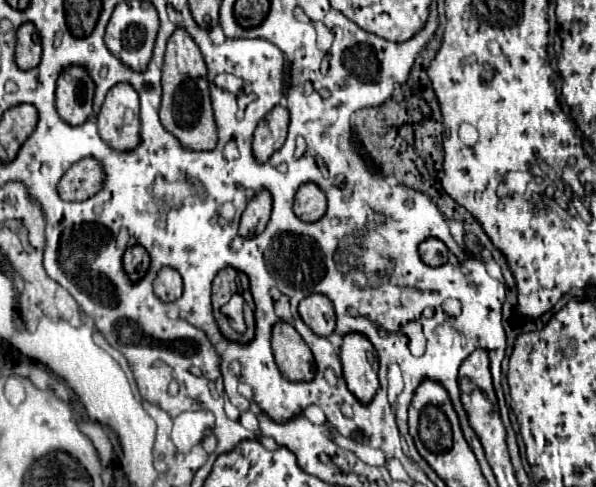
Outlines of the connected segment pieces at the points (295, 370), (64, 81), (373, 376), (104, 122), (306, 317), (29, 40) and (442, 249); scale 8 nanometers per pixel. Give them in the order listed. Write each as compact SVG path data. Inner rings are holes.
M287 322L273 328L273 354L281 374L291 382L311 382L315 378L315 360L305 340Z
M71 66L61 72L57 82L57 112L59 116L71 124L79 126L91 114L93 104L93 82L85 68Z
M347 334L341 346L343 378L361 404L369 404L379 390L379 360L373 344L361 334Z
M129 84L109 90L99 112L99 134L111 148L129 152L139 144L139 96Z
M323 294L303 298L299 302L299 316L317 336L329 336L335 330L335 310L331 300Z
M31 22L23 24L17 30L17 48L15 48L15 62L21 70L31 70L41 60L41 40Z
M427 238L425 242L421 242L419 244L419 254L421 254L421 260L427 266L443 266L451 260L447 246L437 238Z

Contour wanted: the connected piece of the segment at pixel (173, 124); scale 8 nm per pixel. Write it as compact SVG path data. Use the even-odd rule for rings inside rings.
M175 30L167 42L163 64L163 100L159 108L159 120L187 150L213 150L217 146L217 126L213 120L207 66L203 56L185 30Z

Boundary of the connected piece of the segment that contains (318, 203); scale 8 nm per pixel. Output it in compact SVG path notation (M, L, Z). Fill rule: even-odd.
M303 184L295 194L293 210L303 222L317 222L327 210L327 198L315 184Z

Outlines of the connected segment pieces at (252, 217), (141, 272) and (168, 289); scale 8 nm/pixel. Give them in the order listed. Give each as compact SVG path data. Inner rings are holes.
M263 190L247 204L239 222L239 236L255 238L265 230L269 216L271 216L271 196L267 190Z
M143 246L127 248L123 256L123 268L131 282L139 282L149 270L149 254L145 252L145 248Z
M163 268L155 278L155 296L161 302L175 302L183 292L183 280L177 270Z

